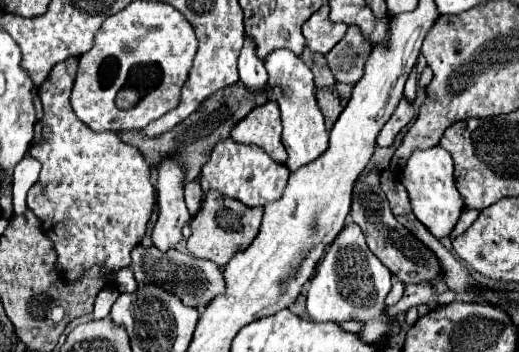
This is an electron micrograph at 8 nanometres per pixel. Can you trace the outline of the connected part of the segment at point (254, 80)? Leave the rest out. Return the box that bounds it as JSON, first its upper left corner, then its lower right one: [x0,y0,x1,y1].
[239,36,267,90]

